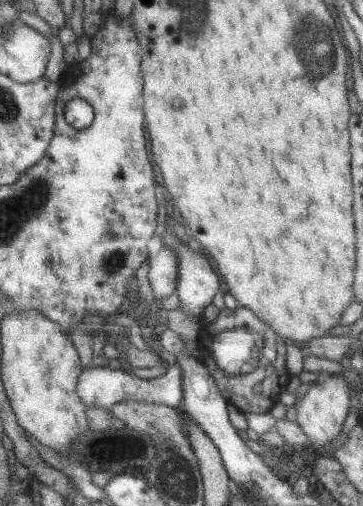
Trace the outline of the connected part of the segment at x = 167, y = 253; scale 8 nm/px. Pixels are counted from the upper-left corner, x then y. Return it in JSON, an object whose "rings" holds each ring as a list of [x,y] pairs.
{"rings":[[[162,248],[148,258],[147,279],[153,291],[154,302],[174,293],[176,286],[176,255],[172,249]]]}

